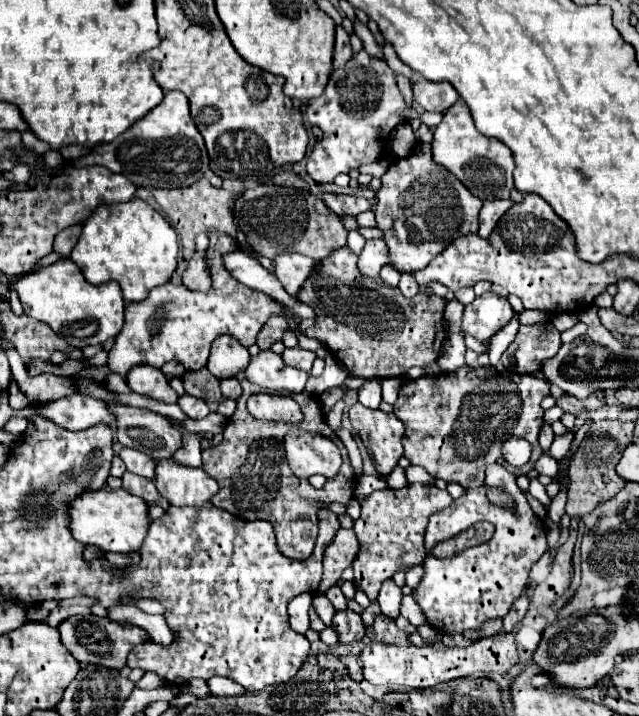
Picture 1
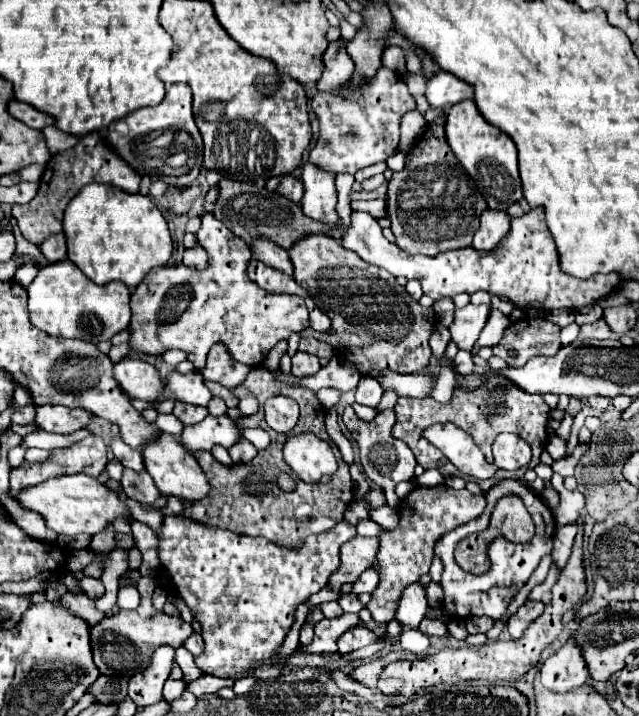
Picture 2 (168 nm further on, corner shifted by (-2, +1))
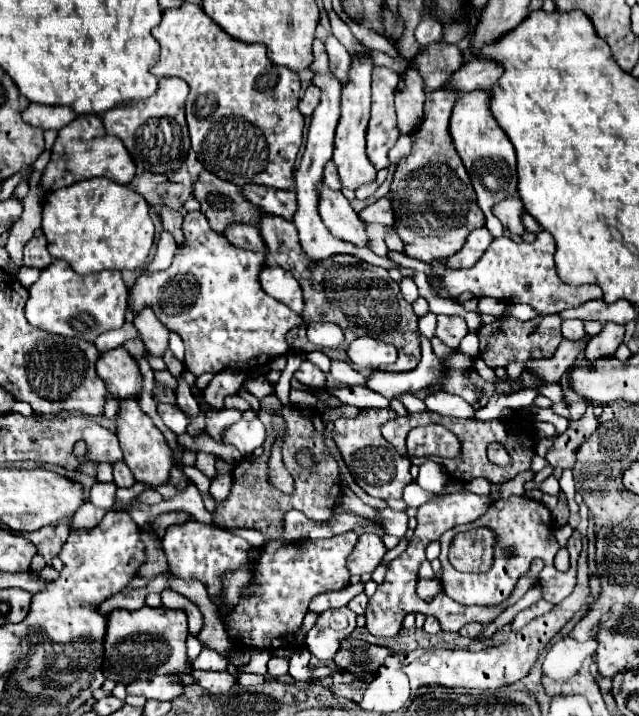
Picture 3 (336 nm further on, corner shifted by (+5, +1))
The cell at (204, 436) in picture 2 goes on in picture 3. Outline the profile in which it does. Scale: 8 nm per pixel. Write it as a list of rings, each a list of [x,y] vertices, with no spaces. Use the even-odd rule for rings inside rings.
[[[259,419],[253,421],[239,421],[235,425],[231,425],[223,435],[221,435],[223,443],[227,445],[235,445],[241,455],[251,455],[255,447],[261,447],[265,441],[265,427]]]

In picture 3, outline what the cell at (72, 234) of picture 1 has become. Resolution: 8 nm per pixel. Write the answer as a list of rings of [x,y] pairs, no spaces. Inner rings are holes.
[[[45,235],[33,237],[33,239],[27,241],[25,255],[23,255],[23,263],[25,265],[37,267],[37,269],[45,269],[51,261],[53,261],[53,257],[47,251],[47,239],[45,239]]]

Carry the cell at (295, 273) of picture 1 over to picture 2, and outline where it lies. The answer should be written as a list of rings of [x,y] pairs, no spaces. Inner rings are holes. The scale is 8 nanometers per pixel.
[[[256,237],[256,241],[252,241],[250,249],[252,249],[256,261],[262,261],[282,273],[292,275],[292,271],[294,271],[292,261],[288,257],[288,251],[280,249],[280,245],[272,245],[272,241],[264,241],[264,237]]]

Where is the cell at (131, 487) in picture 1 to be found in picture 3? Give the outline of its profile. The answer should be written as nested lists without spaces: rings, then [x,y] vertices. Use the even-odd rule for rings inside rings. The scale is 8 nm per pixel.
[[[123,461],[113,465],[113,475],[115,475],[115,485],[117,487],[133,487],[137,483],[131,469]]]

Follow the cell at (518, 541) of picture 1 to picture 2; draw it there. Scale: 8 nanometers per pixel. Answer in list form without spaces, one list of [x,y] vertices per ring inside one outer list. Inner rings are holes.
[[[504,479],[500,481],[496,487],[492,487],[490,491],[486,491],[486,513],[466,525],[460,525],[456,527],[454,531],[442,535],[436,543],[436,553],[440,555],[442,563],[444,563],[444,573],[442,573],[442,589],[444,589],[444,609],[450,617],[458,617],[458,619],[466,619],[466,617],[474,617],[474,615],[486,615],[486,617],[502,617],[510,605],[510,601],[514,599],[514,595],[524,587],[524,583],[528,581],[528,577],[534,573],[534,569],[538,567],[540,559],[550,555],[552,551],[552,537],[554,537],[554,529],[556,529],[556,521],[554,521],[554,515],[550,511],[548,505],[544,505],[542,497],[536,495],[534,491],[530,491],[528,487],[520,485],[518,481],[514,479]],[[508,495],[516,495],[522,499],[524,505],[528,505],[528,513],[532,515],[534,523],[536,523],[536,535],[532,537],[530,543],[510,543],[506,539],[496,539],[490,549],[488,549],[488,555],[490,555],[490,561],[492,561],[492,567],[488,573],[484,575],[472,575],[472,573],[466,573],[462,571],[456,561],[454,561],[454,547],[456,543],[464,537],[464,535],[470,535],[474,531],[482,531],[488,527],[490,523],[490,515],[498,503],[500,497],[508,497]]]

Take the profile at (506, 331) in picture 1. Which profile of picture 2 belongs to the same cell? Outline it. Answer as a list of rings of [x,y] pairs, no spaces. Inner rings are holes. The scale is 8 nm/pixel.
[[[494,307],[490,309],[488,319],[490,319],[490,321],[486,323],[486,329],[480,333],[480,337],[478,337],[478,341],[476,341],[476,345],[474,345],[471,351],[472,356],[478,353],[480,347],[494,347],[494,345],[502,339],[504,331],[506,331],[508,325],[510,325],[508,315],[504,315],[502,311],[498,311],[498,309],[494,309]]]

